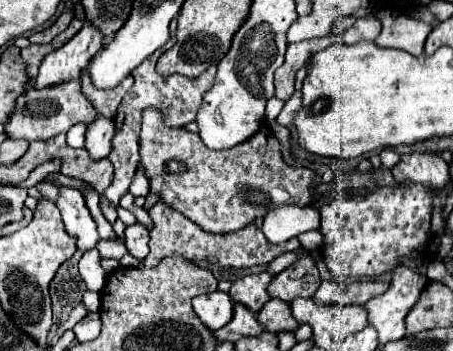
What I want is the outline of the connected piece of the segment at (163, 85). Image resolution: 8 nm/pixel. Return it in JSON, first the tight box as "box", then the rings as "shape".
{"box":[104,43,216,207],"shape":[[[172,43],[164,45],[154,55],[150,55],[140,67],[136,67],[136,71],[132,71],[134,85],[126,93],[126,97],[122,99],[122,103],[118,107],[118,115],[114,117],[116,133],[114,133],[112,151],[110,151],[110,161],[114,163],[114,175],[111,184],[104,191],[104,197],[116,207],[119,205],[122,195],[129,191],[130,181],[134,177],[134,163],[140,161],[138,133],[140,133],[140,125],[142,125],[142,109],[156,107],[156,109],[166,113],[166,123],[168,125],[186,125],[186,123],[194,121],[194,115],[198,113],[198,107],[202,105],[204,93],[210,91],[210,87],[214,85],[216,65],[212,69],[206,69],[198,79],[186,79],[184,75],[168,75],[168,77],[158,75],[158,71],[156,71],[158,61],[156,59],[160,59],[162,53],[168,51],[170,47],[172,47]]]}

